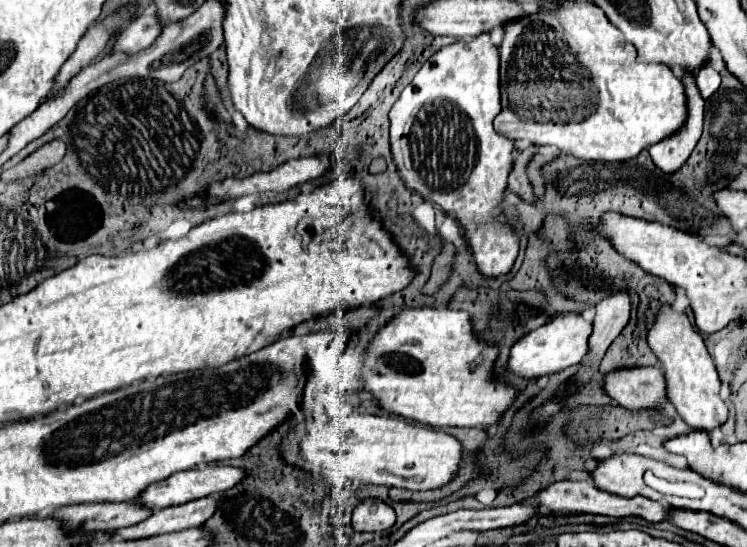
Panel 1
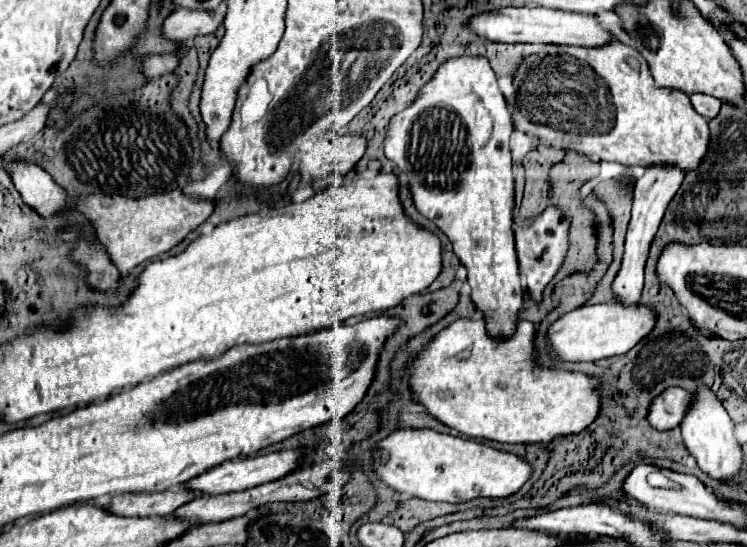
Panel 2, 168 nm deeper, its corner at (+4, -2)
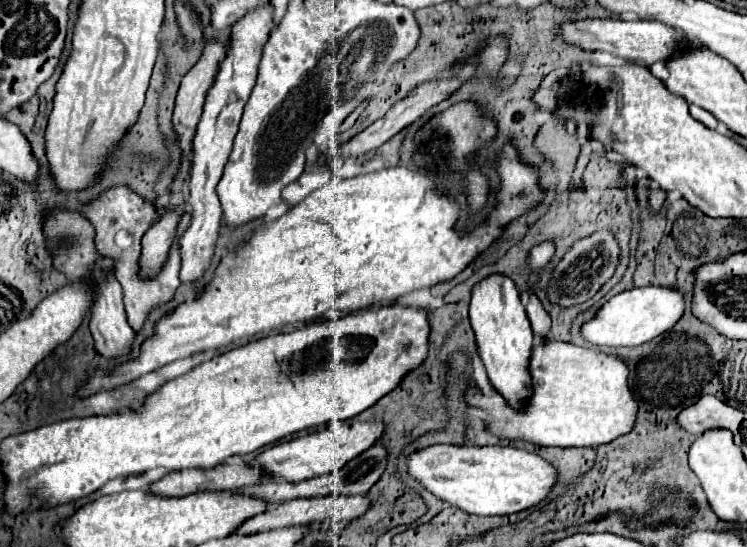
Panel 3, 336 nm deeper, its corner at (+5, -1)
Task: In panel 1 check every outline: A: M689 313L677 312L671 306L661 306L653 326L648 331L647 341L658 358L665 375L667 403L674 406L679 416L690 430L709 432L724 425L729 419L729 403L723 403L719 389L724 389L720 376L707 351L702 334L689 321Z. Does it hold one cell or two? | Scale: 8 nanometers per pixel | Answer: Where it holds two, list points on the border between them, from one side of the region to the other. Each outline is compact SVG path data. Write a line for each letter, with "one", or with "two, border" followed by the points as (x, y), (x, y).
A: one

